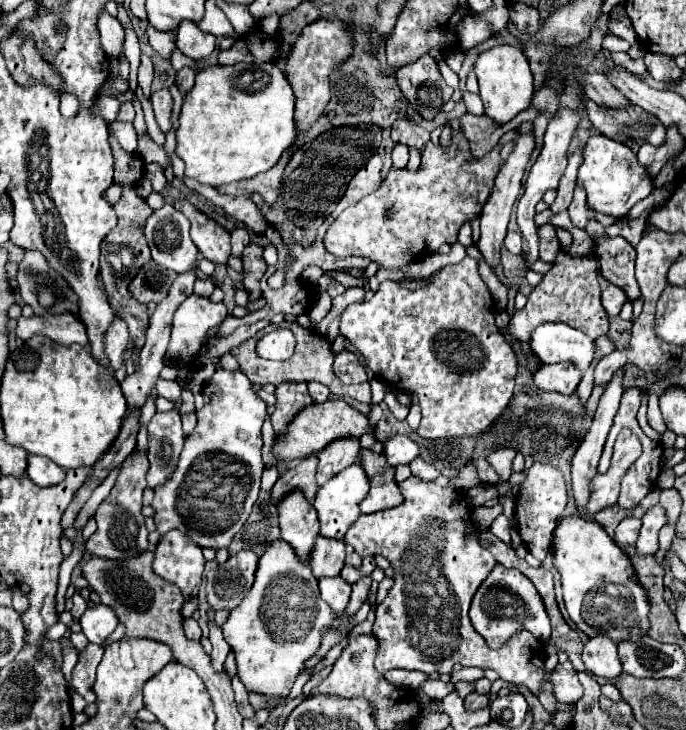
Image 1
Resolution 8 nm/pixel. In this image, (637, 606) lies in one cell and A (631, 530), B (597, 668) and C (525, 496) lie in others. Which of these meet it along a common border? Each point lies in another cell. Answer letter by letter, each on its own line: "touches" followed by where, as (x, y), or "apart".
A: touches (617, 542)
B: touches (605, 635)
C: touches (552, 536)

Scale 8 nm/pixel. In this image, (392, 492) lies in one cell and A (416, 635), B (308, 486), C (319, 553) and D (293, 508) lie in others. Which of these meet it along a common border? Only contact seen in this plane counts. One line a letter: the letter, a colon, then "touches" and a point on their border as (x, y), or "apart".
A: touches (390, 507)
B: apart
C: apart
D: apart

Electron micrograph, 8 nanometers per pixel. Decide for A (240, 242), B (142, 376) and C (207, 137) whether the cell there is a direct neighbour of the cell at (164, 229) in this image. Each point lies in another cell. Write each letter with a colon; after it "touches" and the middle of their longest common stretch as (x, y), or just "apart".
A: apart
B: touches (185, 271)
C: apart

